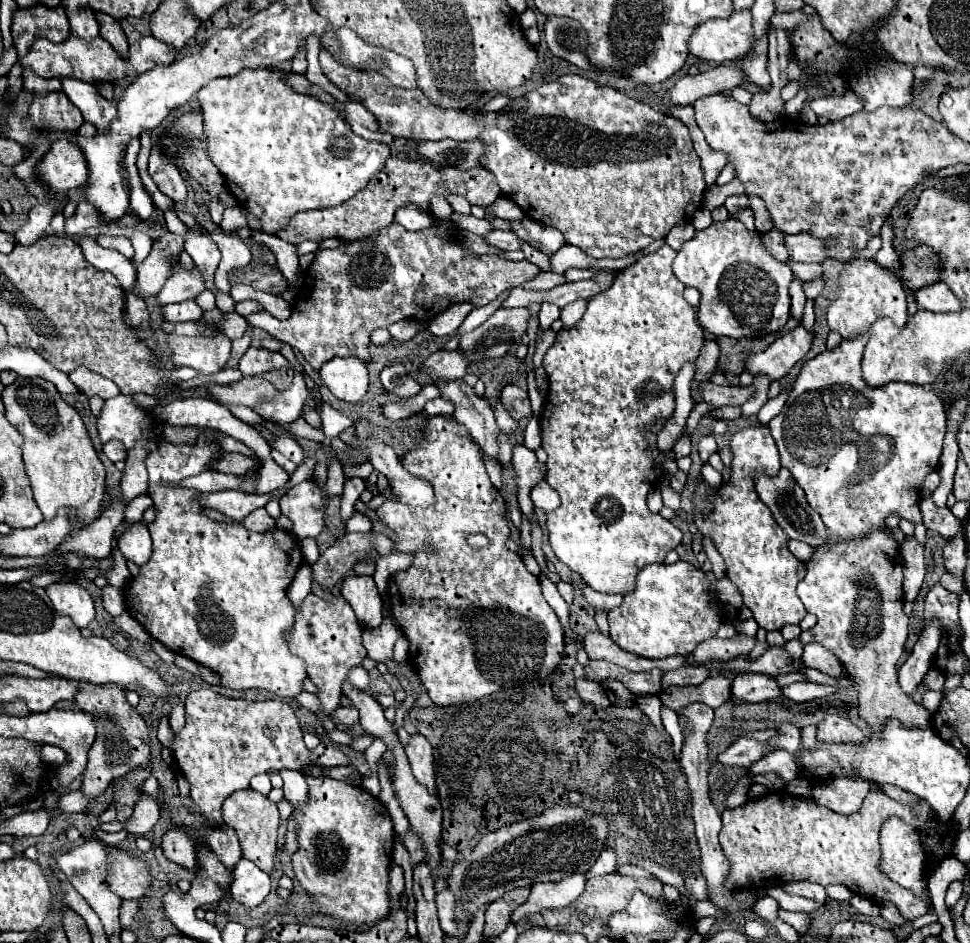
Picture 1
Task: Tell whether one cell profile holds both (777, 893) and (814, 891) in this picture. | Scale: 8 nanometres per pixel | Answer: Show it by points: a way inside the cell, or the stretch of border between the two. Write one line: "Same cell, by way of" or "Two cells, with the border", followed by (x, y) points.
Two cells, with the border (782, 886), (783, 891), (786, 891), (789, 894), (797, 894), (798, 896), (803, 896), (815, 900), (820, 904), (823, 904)

